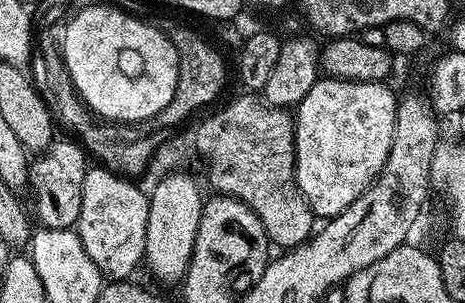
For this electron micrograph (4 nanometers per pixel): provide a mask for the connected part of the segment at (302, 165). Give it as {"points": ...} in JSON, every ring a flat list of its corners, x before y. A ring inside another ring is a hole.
{"points":[[320,77,309,88,309,96,299,101,295,120,295,179,303,199,316,219,330,220,345,212,374,184,389,156,393,144,393,128,397,97,387,82,346,82,340,78]]}

